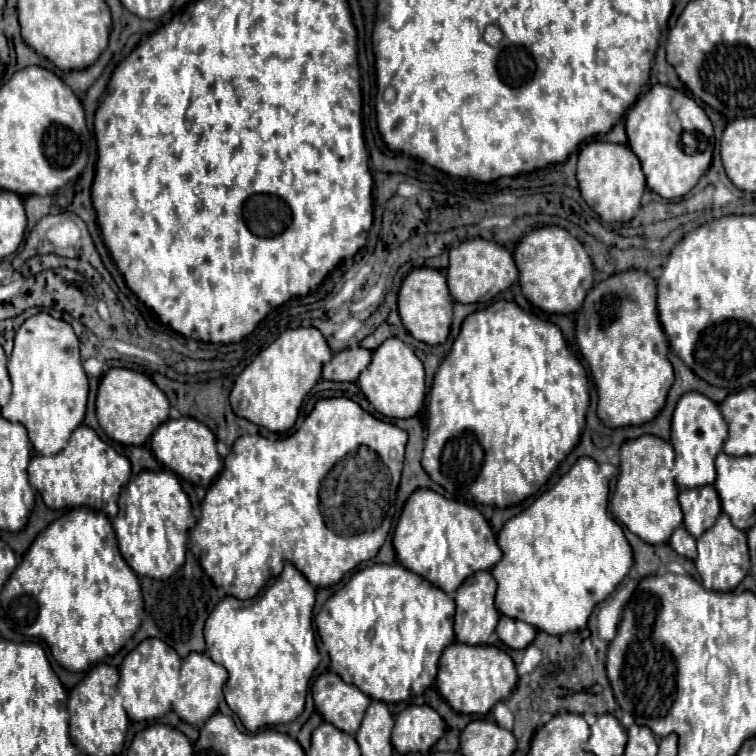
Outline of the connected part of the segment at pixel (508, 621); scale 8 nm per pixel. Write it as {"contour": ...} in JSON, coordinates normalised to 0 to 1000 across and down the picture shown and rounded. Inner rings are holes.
{"contour":[[[673,815],[660,817],[657,841],[673,857],[681,857],[681,860],[697,857],[705,849],[708,839],[710,839],[710,833],[702,825],[692,823],[692,820],[681,820],[681,817],[673,817]]]}

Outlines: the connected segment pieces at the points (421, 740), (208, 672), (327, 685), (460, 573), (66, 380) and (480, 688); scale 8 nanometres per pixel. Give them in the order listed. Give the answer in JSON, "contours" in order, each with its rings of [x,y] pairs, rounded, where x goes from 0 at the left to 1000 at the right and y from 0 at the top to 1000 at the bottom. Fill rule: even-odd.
{"contours":[[[[538,934],[525,944],[517,981],[525,995],[567,995],[589,971],[586,950],[570,934]]],[[[253,862],[250,868],[245,868],[239,878],[239,907],[229,926],[229,939],[234,942],[234,947],[247,958],[266,960],[279,944],[287,942],[287,931],[290,931],[290,923],[295,921],[295,905],[300,897],[303,892],[298,889],[298,884],[282,876],[274,865]]],[[[427,889],[414,905],[414,926],[430,955],[451,963],[454,968],[470,971],[483,937],[491,923],[480,918],[470,905],[459,905],[443,889]]],[[[565,646],[549,648],[536,664],[533,680],[520,704],[520,725],[525,741],[536,746],[536,751],[573,767],[578,778],[594,786],[610,775],[615,762],[634,754],[649,754],[652,746],[663,741],[655,704],[628,669],[591,661]]],[[[60,413],[36,421],[20,442],[20,460],[12,474],[17,519],[1,550],[36,566],[44,593],[57,603],[70,603],[86,593],[94,571],[110,558],[118,505],[104,476],[104,450],[97,434]]],[[[599,849],[583,865],[578,910],[602,942],[636,947],[647,944],[660,926],[671,923],[679,915],[681,905],[684,905],[681,878],[676,868],[657,854],[623,854],[612,849]]]]}

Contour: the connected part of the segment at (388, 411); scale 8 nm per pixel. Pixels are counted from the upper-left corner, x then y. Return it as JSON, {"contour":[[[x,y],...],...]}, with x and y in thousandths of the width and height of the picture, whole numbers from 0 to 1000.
{"contour":[[[517,444],[499,463],[493,463],[491,481],[478,492],[472,508],[491,532],[491,537],[512,553],[552,550],[562,532],[562,492],[560,481],[536,452]]]}

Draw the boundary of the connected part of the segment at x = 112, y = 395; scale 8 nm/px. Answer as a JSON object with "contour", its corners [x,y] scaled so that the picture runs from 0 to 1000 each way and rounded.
{"contour":[[[147,487],[134,500],[126,540],[139,574],[147,582],[168,590],[187,590],[202,574],[202,569],[224,553],[221,524],[205,511],[205,505],[197,497],[171,487]]]}

